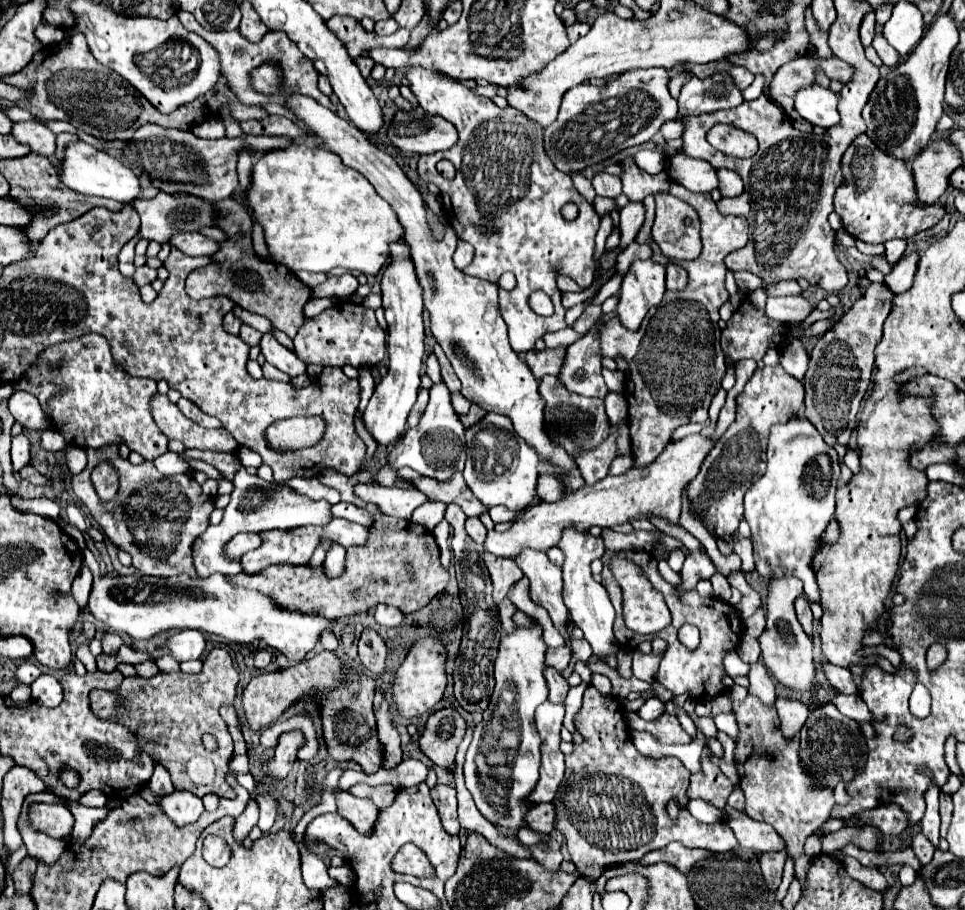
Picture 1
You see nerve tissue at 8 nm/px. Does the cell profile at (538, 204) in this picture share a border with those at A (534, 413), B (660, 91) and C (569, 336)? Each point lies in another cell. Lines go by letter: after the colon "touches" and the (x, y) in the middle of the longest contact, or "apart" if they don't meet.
A: touches (506, 324)
B: touches (549, 155)
C: touches (553, 331)

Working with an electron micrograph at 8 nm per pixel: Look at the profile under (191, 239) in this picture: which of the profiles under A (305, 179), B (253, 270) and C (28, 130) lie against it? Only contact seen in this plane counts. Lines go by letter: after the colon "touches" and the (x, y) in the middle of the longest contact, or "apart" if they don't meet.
A: apart
B: touches (217, 250)
C: apart

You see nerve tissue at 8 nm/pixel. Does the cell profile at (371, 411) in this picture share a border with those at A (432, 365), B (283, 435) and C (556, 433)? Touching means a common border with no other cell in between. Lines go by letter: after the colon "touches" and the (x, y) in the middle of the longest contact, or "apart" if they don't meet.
A: touches (423, 360)
B: apart
C: apart

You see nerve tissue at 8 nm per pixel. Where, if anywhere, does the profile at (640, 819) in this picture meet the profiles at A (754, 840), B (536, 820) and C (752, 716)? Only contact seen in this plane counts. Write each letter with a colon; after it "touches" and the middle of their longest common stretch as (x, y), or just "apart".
A: touches (733, 832)
B: touches (556, 816)
C: apart

